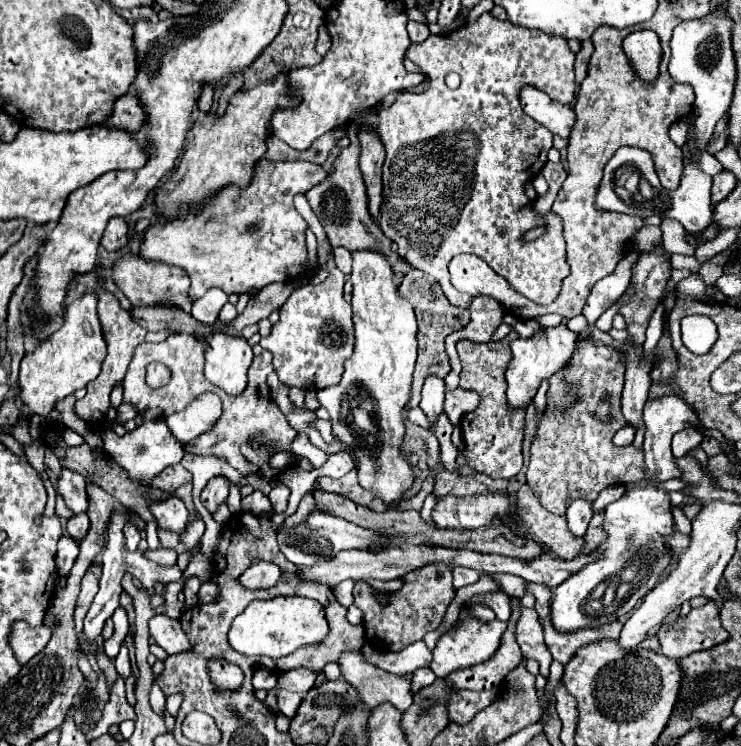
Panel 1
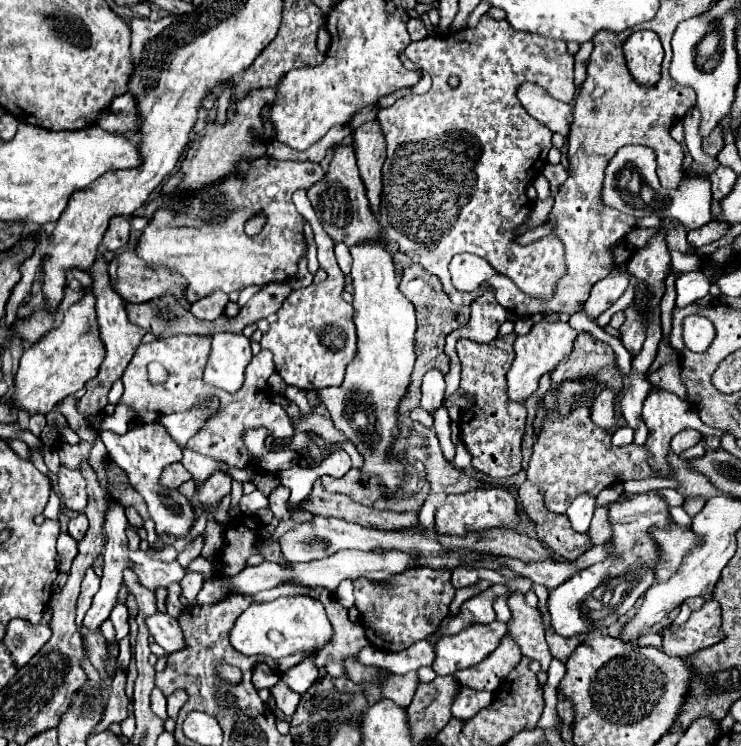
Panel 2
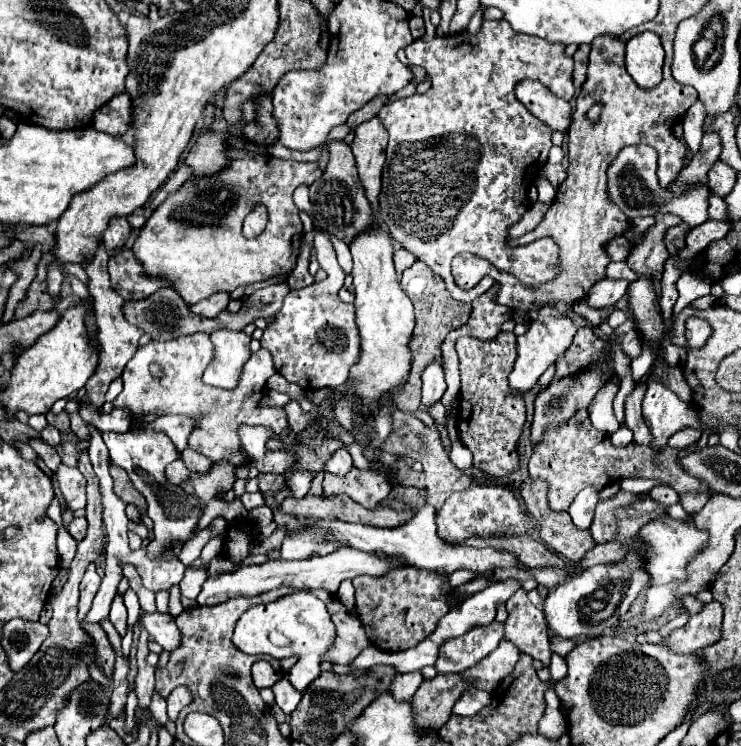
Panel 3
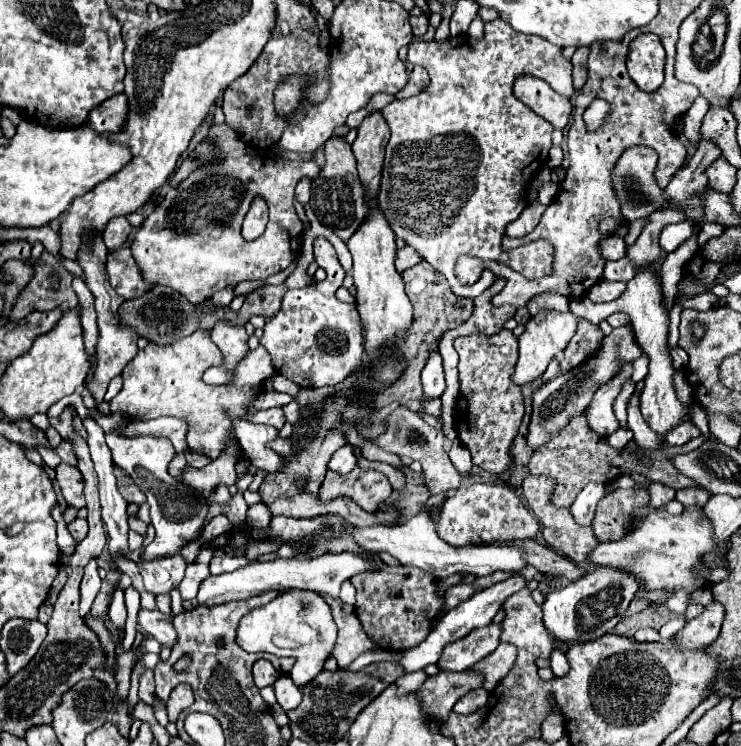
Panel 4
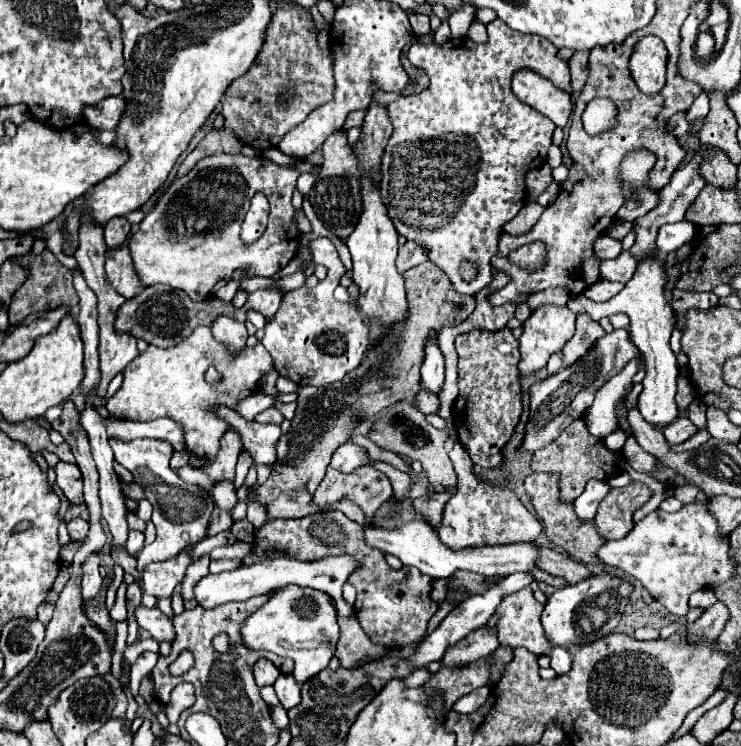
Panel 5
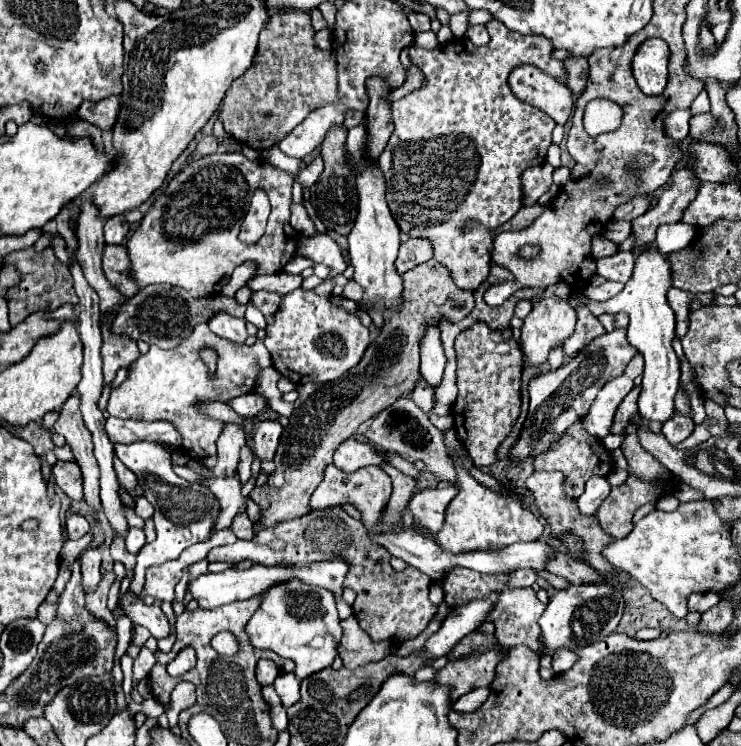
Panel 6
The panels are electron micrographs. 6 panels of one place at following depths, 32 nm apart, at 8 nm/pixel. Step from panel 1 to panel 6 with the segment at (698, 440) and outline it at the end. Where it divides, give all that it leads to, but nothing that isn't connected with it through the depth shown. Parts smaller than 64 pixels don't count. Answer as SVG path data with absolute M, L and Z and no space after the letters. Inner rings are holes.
M676 412L670 420L664 422L662 426L662 434L664 434L666 440L673 446L681 443L684 438L688 438L694 430L694 422L686 416L682 416L680 412Z

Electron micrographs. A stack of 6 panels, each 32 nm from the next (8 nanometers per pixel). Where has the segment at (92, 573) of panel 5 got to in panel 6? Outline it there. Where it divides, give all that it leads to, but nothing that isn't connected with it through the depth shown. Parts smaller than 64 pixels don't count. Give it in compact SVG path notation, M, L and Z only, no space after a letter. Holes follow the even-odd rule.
M88 548L82 556L80 556L80 570L82 570L82 584L84 584L84 592L90 592L96 588L96 584L100 582L100 562L102 562L102 554L100 548Z

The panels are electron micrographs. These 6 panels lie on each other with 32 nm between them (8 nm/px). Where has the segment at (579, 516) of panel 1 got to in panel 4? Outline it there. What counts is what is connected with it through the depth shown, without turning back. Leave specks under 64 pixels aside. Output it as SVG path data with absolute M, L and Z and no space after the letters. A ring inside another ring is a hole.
M590 482L570 506L574 520L578 524L592 524L592 518L594 518L594 512L596 512L596 504L604 498L604 494L606 494L606 484Z

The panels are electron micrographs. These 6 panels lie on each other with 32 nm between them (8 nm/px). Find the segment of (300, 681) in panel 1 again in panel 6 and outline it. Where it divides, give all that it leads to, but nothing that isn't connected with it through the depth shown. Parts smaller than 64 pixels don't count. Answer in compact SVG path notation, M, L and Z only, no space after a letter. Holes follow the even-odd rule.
M290 580L288 584L280 582L270 586L266 592L258 594L258 598L260 606L248 622L248 636L256 648L268 648L284 658L294 660L294 674L298 680L332 666L342 640L336 598L332 592L300 580Z

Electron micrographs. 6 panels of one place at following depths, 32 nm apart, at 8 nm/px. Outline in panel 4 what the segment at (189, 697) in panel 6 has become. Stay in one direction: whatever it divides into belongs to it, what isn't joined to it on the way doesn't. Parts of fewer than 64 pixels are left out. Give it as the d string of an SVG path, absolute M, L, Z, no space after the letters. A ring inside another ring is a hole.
M178 684L178 686L172 690L170 700L168 700L168 704L166 704L170 722L176 722L178 714L180 714L184 708L188 708L188 706L192 704L192 700L194 700L194 690L192 690L192 686L190 686L190 684Z

